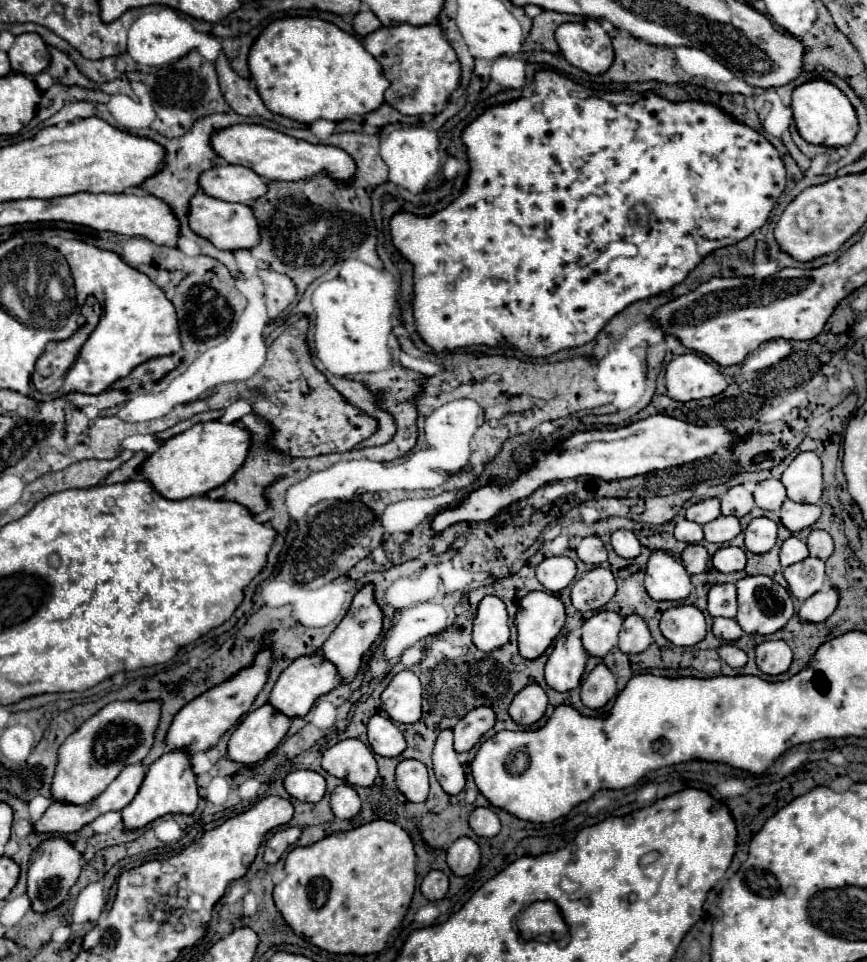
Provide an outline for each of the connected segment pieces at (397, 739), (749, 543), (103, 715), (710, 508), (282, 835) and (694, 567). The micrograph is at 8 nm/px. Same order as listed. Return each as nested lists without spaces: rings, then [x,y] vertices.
[[[376,714],[372,716],[372,720],[368,720],[368,742],[374,754],[388,758],[400,756],[406,748],[402,732],[396,728],[396,724],[390,718],[382,714]]]
[[[754,518],[746,528],[746,548],[754,554],[764,554],[776,544],[778,524],[770,518]]]
[[[156,700],[106,704],[60,746],[56,776],[52,782],[52,798],[70,804],[86,804],[94,800],[128,764],[144,760],[152,748],[156,724],[160,724],[160,704],[156,704]]]
[[[708,498],[708,500],[702,500],[698,504],[692,504],[688,510],[686,510],[686,518],[692,520],[692,522],[698,522],[698,524],[708,524],[712,520],[716,520],[720,516],[720,500],[718,498]]]
[[[290,826],[290,828],[284,828],[284,830],[278,830],[272,834],[272,838],[266,842],[266,850],[264,850],[264,862],[268,864],[274,864],[282,858],[282,854],[300,838],[302,830],[296,828],[296,826]]]
[[[688,544],[684,548],[684,552],[680,554],[680,560],[682,560],[682,564],[686,566],[686,570],[690,574],[704,572],[706,566],[708,566],[708,558],[710,556],[708,556],[708,552],[706,552],[706,548],[702,544]]]

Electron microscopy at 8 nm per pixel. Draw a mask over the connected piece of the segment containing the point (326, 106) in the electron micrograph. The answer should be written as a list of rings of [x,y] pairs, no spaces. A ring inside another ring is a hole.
[[[286,16],[270,22],[260,32],[260,36],[256,38],[256,42],[248,52],[248,68],[266,108],[274,114],[304,124],[310,124],[318,118],[340,122],[364,116],[384,102],[384,90],[390,86],[390,82],[382,72],[382,66],[374,60],[372,54],[364,50],[358,38],[346,34],[332,22],[310,16]]]

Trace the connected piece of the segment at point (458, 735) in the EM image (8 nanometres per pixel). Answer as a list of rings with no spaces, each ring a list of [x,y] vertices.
[[[488,706],[474,708],[454,726],[454,750],[466,752],[470,750],[482,734],[486,734],[496,722],[496,714]]]

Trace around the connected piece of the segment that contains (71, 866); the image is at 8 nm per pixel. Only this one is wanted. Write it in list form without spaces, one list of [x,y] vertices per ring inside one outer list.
[[[48,838],[36,850],[32,850],[28,864],[28,896],[32,900],[32,908],[36,912],[48,912],[60,906],[68,890],[76,884],[82,872],[82,862],[84,856],[66,838]]]

